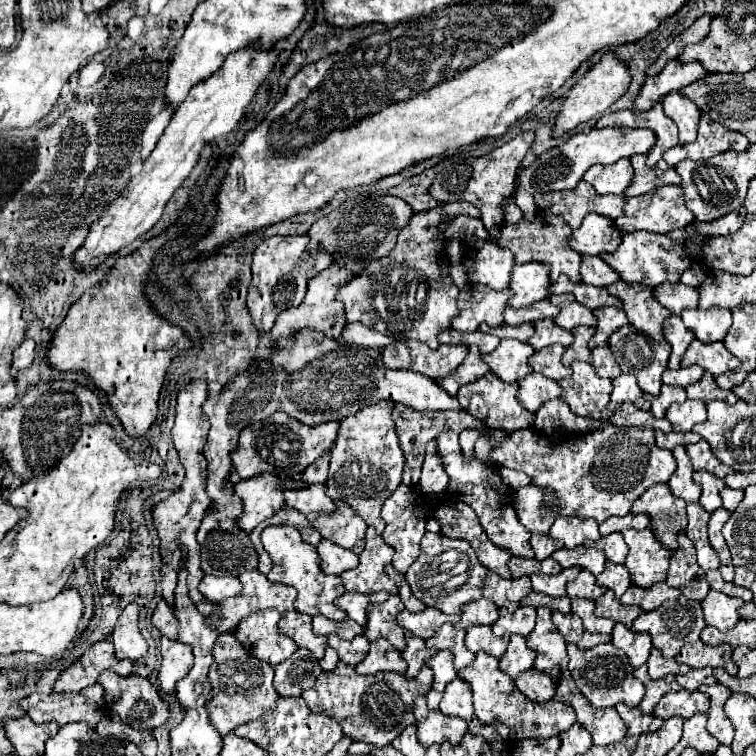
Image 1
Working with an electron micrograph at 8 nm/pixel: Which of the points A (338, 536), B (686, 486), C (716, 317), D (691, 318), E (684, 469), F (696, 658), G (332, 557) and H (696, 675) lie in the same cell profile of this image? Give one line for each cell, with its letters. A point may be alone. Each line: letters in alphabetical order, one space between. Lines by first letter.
A
B E
C D
F
G
H

